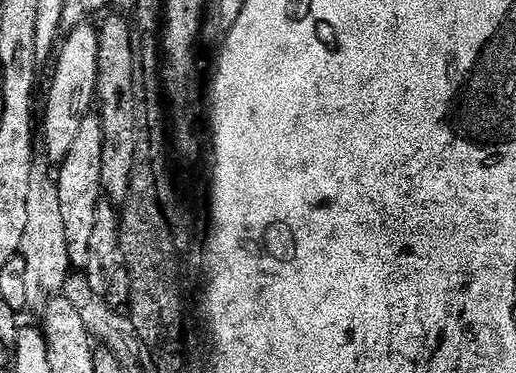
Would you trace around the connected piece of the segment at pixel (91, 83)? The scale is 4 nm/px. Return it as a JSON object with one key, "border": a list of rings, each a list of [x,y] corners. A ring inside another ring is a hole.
{"border":[[[86,22],[70,30],[60,40],[55,55],[53,80],[49,83],[49,92],[45,95],[45,121],[40,122],[39,135],[45,138],[45,151],[53,165],[60,165],[71,150],[71,145],[79,134],[85,118],[91,114],[97,98],[97,74],[99,73],[99,37],[98,28],[92,22]]]}

